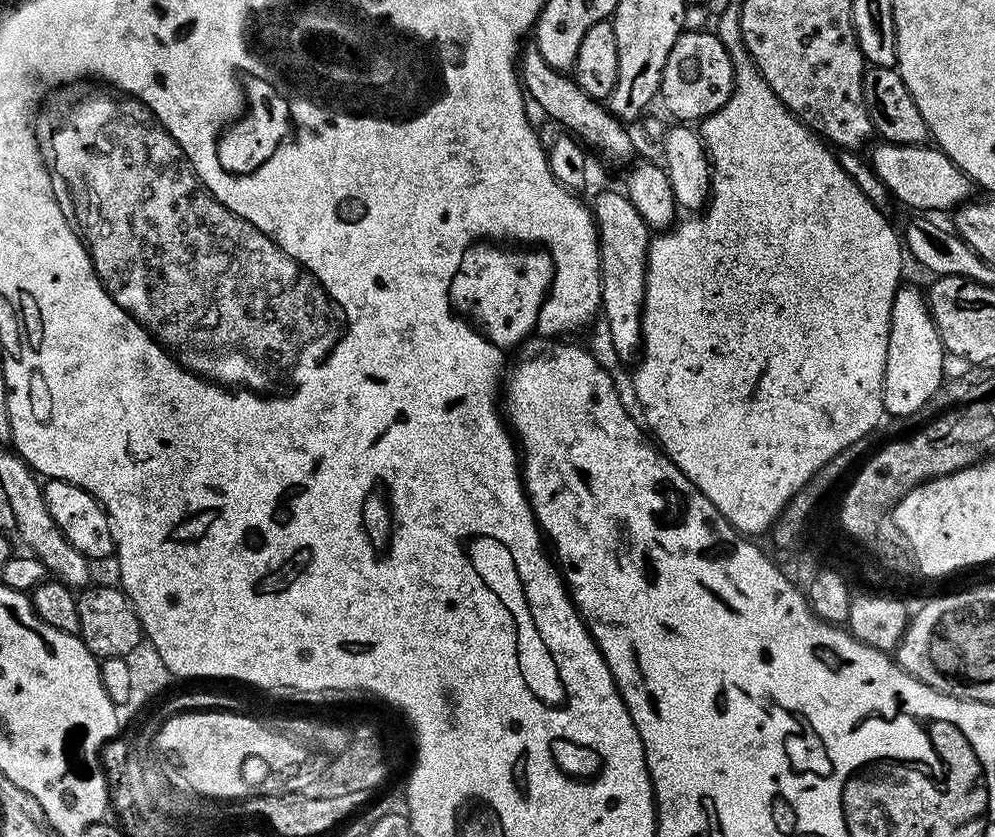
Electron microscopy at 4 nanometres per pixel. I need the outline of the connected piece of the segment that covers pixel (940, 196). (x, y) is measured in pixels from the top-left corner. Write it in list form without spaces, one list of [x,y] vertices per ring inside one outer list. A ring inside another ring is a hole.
[[[877,143],[870,165],[891,197],[916,210],[954,210],[971,199],[974,183],[936,146]]]

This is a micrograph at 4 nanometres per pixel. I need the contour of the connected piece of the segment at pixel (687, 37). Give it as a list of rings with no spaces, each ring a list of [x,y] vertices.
[[[681,31],[679,38],[670,46],[670,58],[662,70],[659,99],[664,100],[664,108],[676,122],[702,122],[710,114],[722,110],[730,102],[736,85],[736,71],[732,56],[715,31]]]

